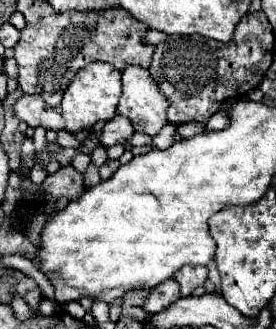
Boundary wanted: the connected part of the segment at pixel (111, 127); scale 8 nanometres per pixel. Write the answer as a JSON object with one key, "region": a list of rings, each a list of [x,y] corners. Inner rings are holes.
{"region":[[[115,115],[111,121],[105,123],[99,141],[101,141],[105,147],[117,145],[117,143],[125,145],[125,143],[129,143],[129,139],[131,139],[133,133],[135,133],[135,129],[133,129],[131,121],[129,121],[127,117],[123,117],[123,115]]]}

